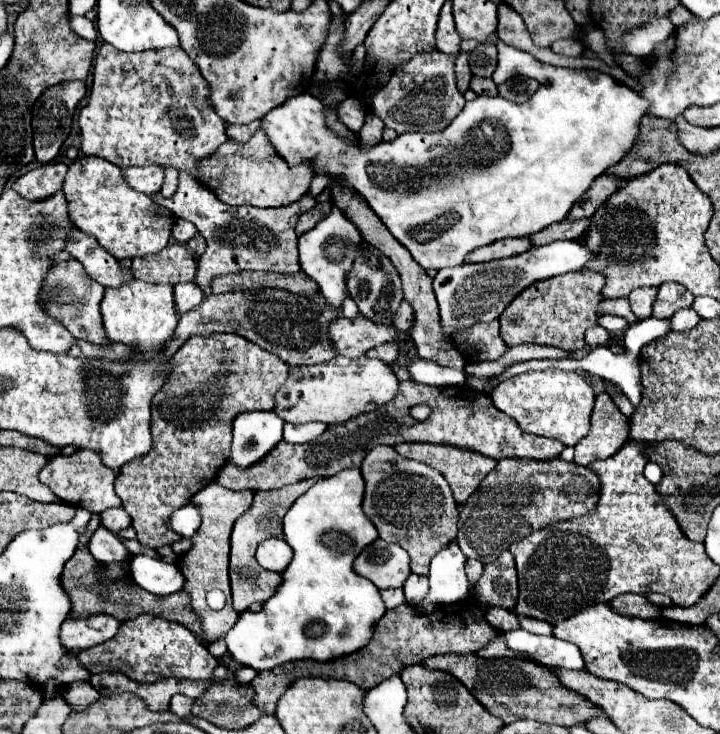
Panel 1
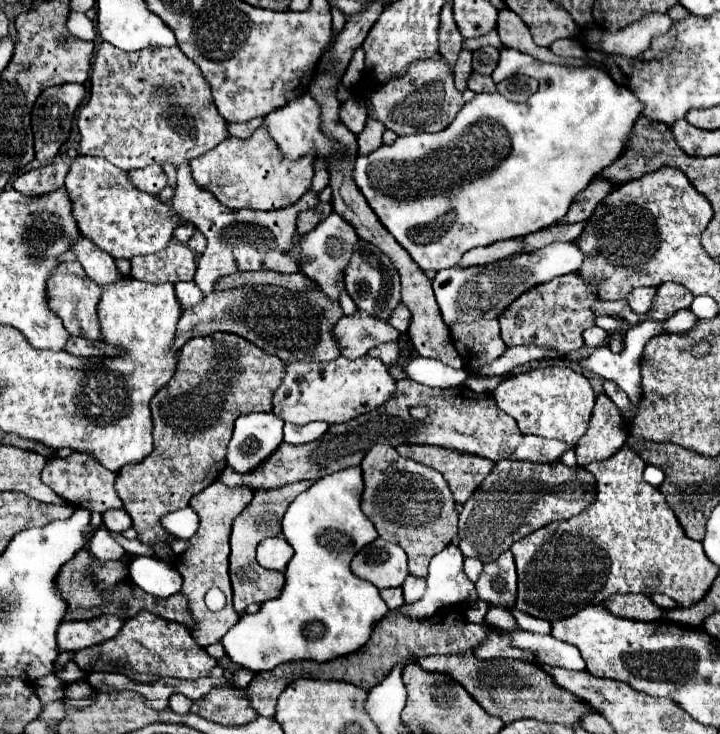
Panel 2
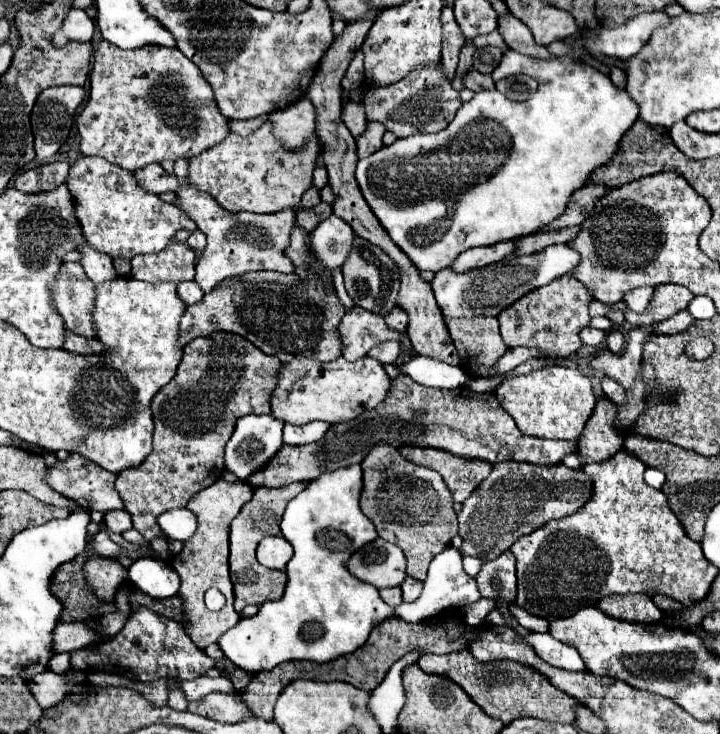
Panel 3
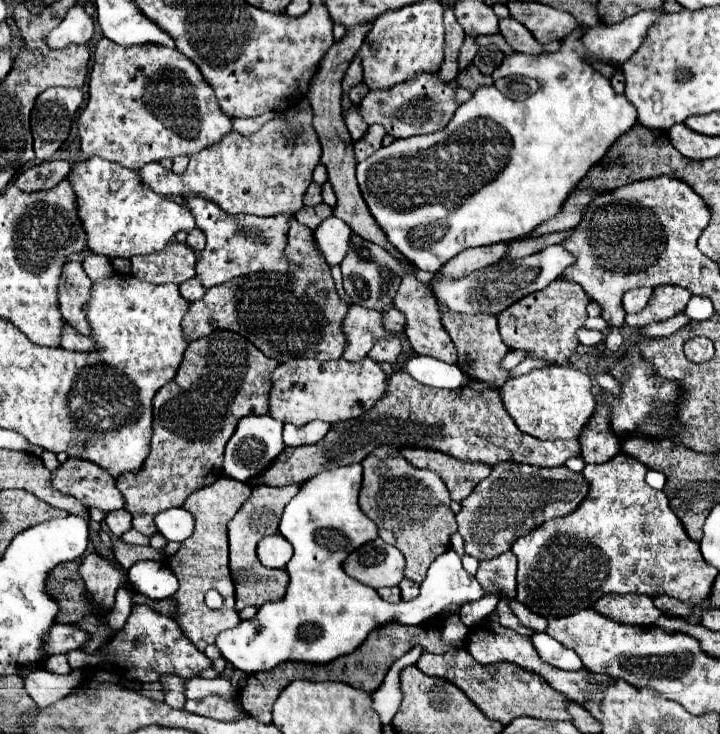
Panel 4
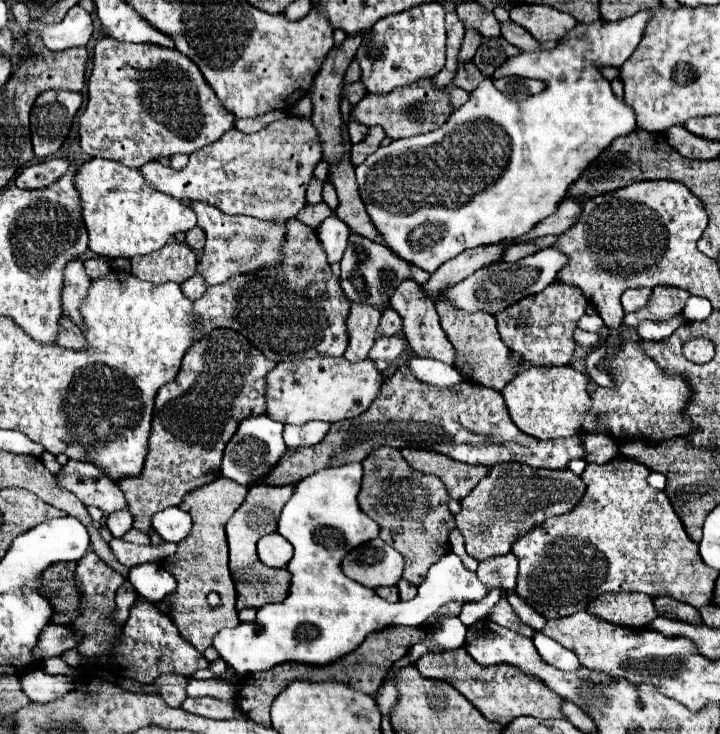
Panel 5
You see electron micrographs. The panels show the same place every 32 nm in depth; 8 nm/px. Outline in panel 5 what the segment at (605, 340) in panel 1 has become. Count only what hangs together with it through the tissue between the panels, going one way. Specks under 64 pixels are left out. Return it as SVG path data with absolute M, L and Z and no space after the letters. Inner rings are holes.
M574 330L574 342L580 346L594 346L600 340L598 334L594 332L584 332L584 330Z

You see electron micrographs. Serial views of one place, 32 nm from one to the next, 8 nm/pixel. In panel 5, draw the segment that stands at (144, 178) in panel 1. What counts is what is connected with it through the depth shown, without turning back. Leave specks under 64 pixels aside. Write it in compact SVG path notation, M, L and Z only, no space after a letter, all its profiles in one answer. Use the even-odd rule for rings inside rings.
M286 116L256 134L230 128L214 144L192 152L188 166L182 170L172 170L154 160L142 166L142 174L156 190L182 202L206 202L224 214L286 222L306 206L306 188L320 160L322 144L312 120Z

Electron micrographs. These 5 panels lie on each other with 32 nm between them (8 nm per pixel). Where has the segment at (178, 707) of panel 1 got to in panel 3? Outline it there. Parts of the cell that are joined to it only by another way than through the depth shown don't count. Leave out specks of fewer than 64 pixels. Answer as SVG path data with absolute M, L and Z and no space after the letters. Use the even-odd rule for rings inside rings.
M178 682L168 684L168 686L170 686L170 692L168 692L168 706L174 708L174 710L186 710L188 700L184 698L184 692L180 692L180 688L178 688L176 684L178 684Z

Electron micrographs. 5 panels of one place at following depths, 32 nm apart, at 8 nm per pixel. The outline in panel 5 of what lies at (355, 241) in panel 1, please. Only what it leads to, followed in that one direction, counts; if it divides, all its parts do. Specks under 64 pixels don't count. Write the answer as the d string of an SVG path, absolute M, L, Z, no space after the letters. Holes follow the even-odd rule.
M334 214L328 216L316 228L316 236L320 236L320 242L324 244L330 262L338 262L342 258L348 234L350 234L350 228L342 220L338 220Z

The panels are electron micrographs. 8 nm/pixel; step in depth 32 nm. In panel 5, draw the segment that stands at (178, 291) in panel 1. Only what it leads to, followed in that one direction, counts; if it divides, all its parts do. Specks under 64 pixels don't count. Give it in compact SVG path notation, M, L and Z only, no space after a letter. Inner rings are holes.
M196 272L192 278L188 278L186 282L182 282L182 292L190 300L200 298L206 288L208 288L208 284L206 284L206 280L204 280L204 276L200 272Z

